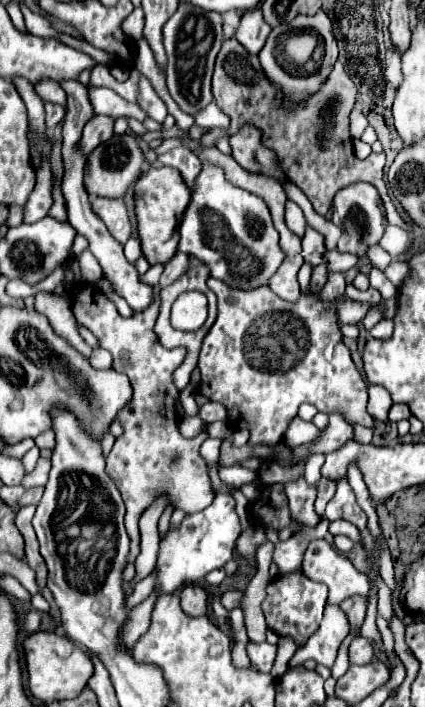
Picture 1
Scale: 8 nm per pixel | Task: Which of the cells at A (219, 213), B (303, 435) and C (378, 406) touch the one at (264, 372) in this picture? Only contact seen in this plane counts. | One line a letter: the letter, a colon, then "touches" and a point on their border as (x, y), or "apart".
A: touches (235, 288)
B: touches (284, 433)
C: touches (366, 404)

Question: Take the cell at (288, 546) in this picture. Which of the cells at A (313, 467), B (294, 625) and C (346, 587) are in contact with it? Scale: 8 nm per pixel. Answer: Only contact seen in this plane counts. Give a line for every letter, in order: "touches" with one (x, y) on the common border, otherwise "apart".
A: apart
B: touches (290, 571)
C: touches (307, 546)

